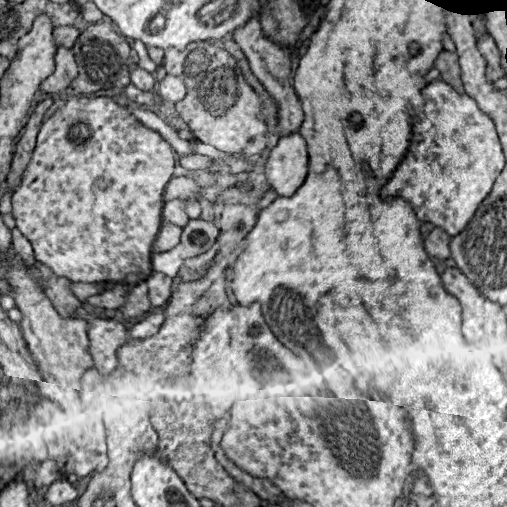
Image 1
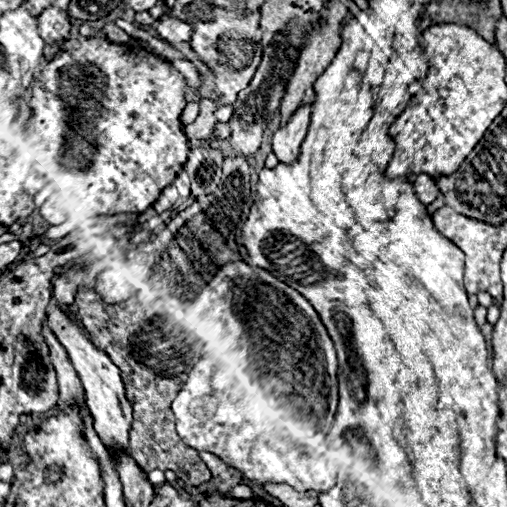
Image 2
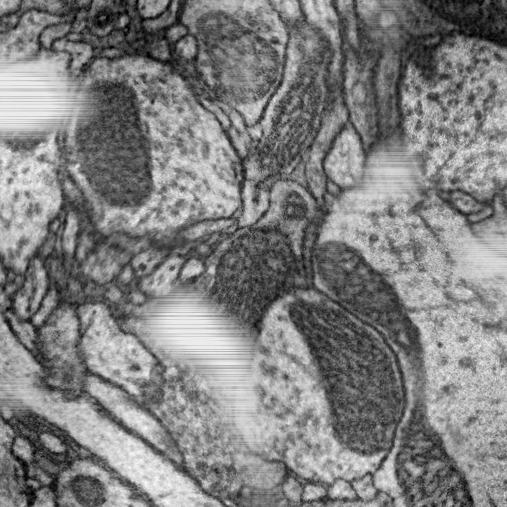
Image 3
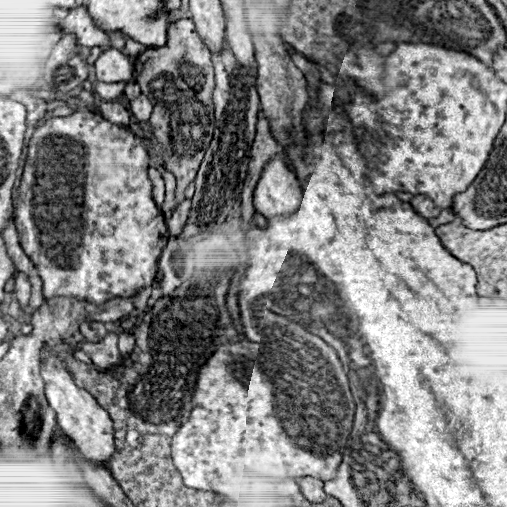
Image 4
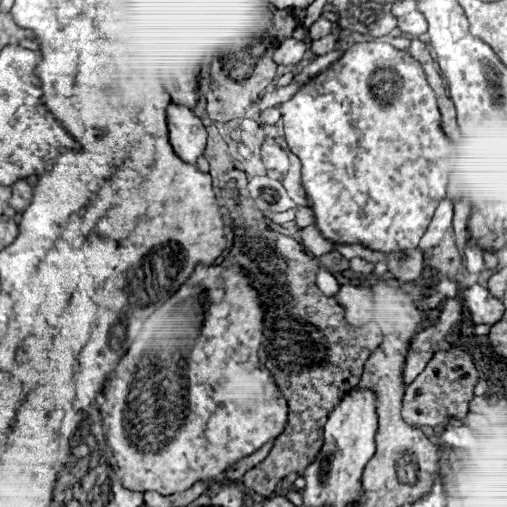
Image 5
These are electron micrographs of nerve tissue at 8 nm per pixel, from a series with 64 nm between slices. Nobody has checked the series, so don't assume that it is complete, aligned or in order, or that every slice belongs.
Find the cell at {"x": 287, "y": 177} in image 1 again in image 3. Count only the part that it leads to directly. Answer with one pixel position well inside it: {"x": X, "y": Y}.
{"x": 346, "y": 164}

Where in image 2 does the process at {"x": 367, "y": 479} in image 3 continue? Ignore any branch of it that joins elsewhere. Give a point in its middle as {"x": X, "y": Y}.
{"x": 299, "y": 501}

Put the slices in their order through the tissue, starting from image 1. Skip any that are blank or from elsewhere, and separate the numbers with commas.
1, 5, 2, 4, 3

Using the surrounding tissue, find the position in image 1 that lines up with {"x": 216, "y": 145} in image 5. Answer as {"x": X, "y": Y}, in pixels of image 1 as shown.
{"x": 252, "y": 182}

